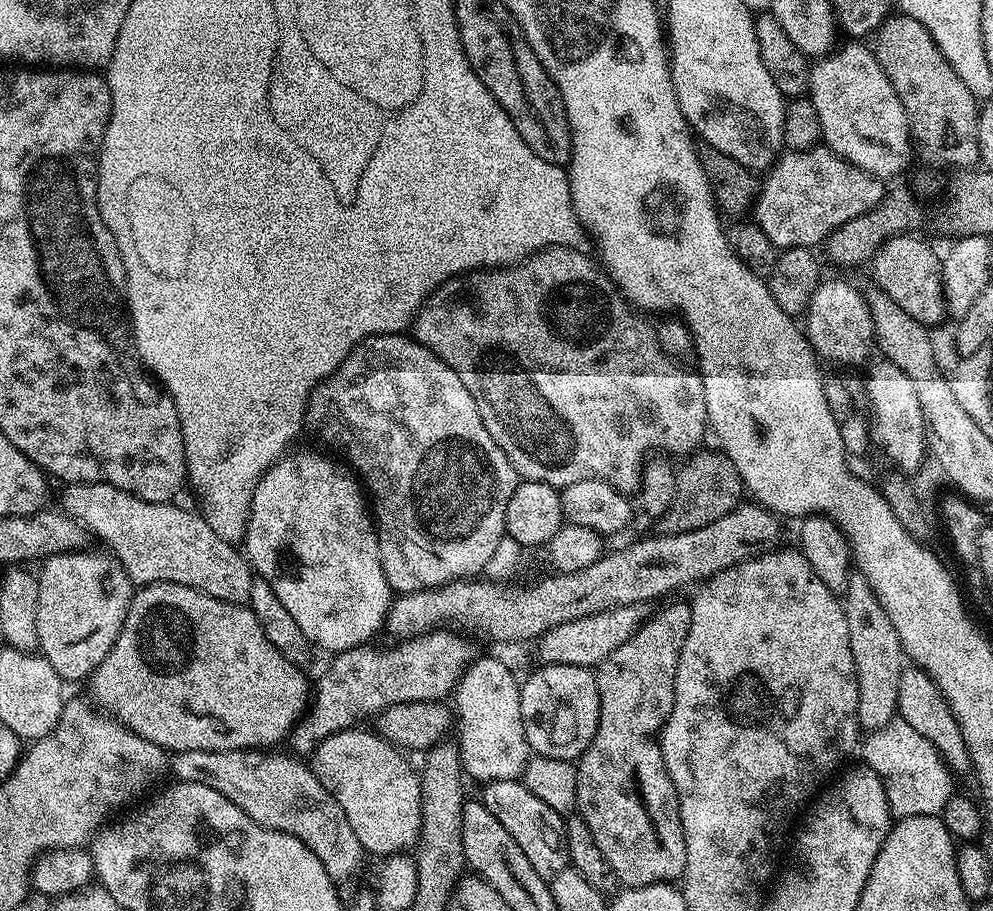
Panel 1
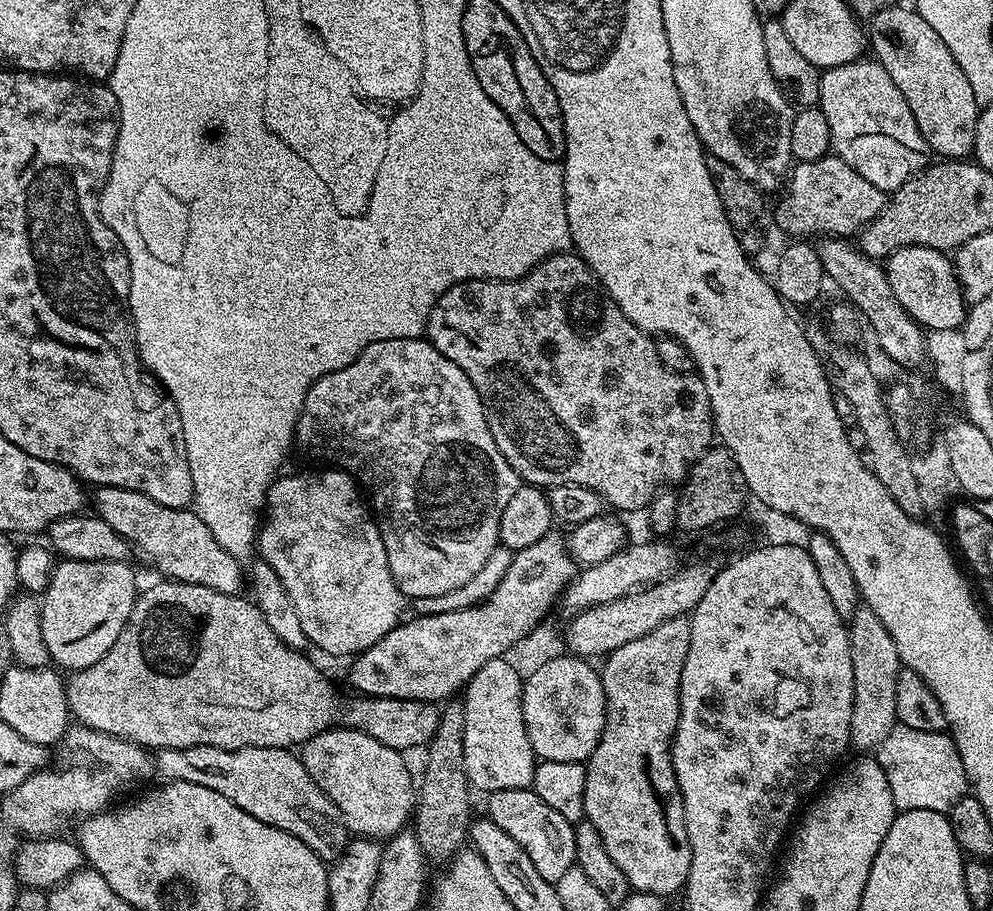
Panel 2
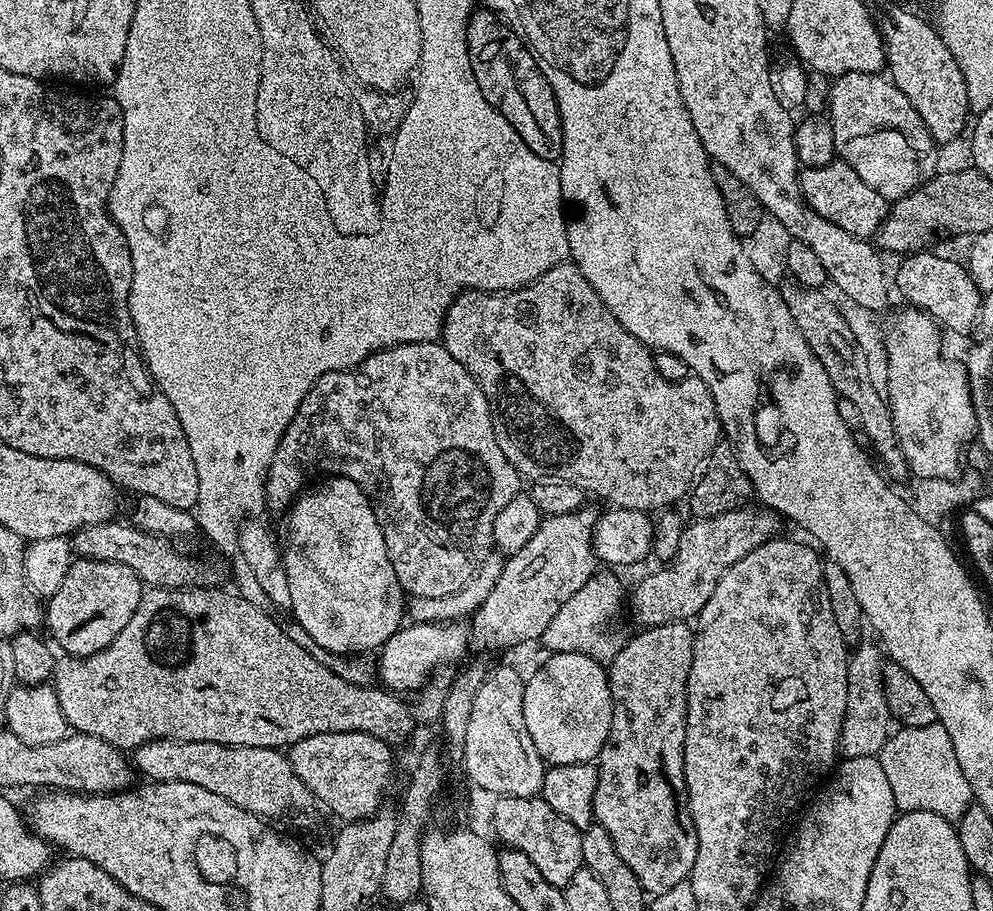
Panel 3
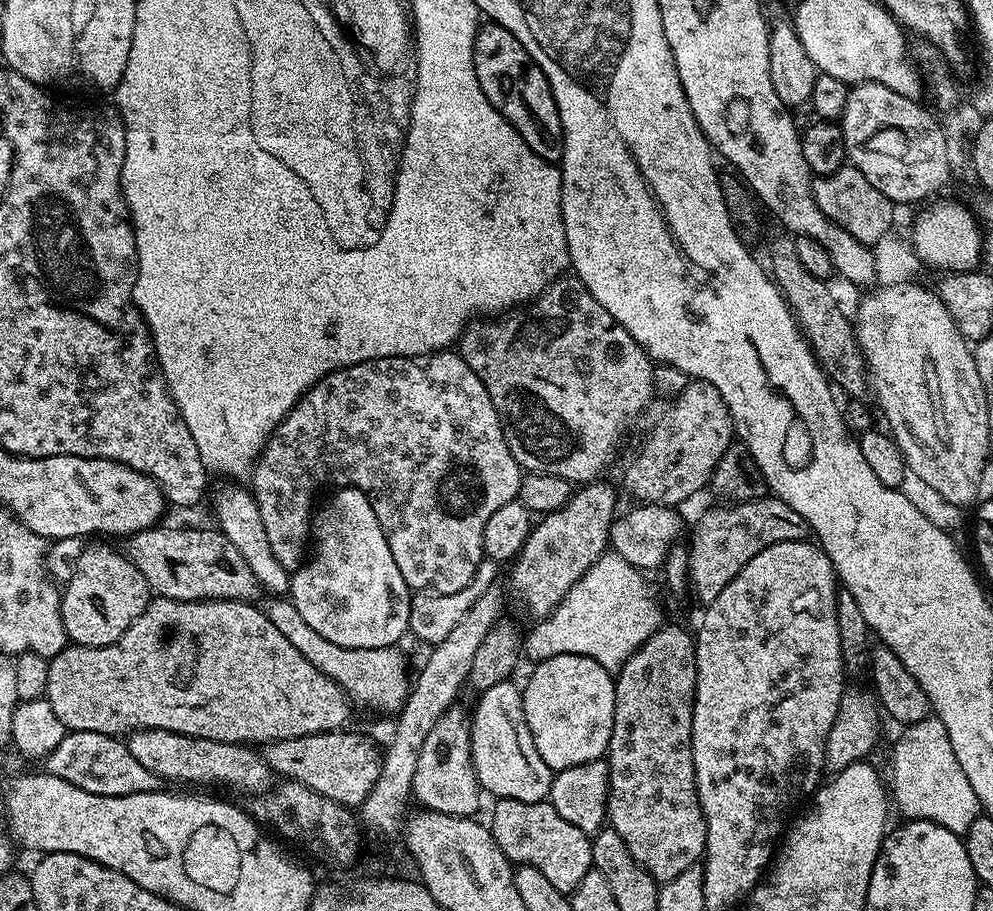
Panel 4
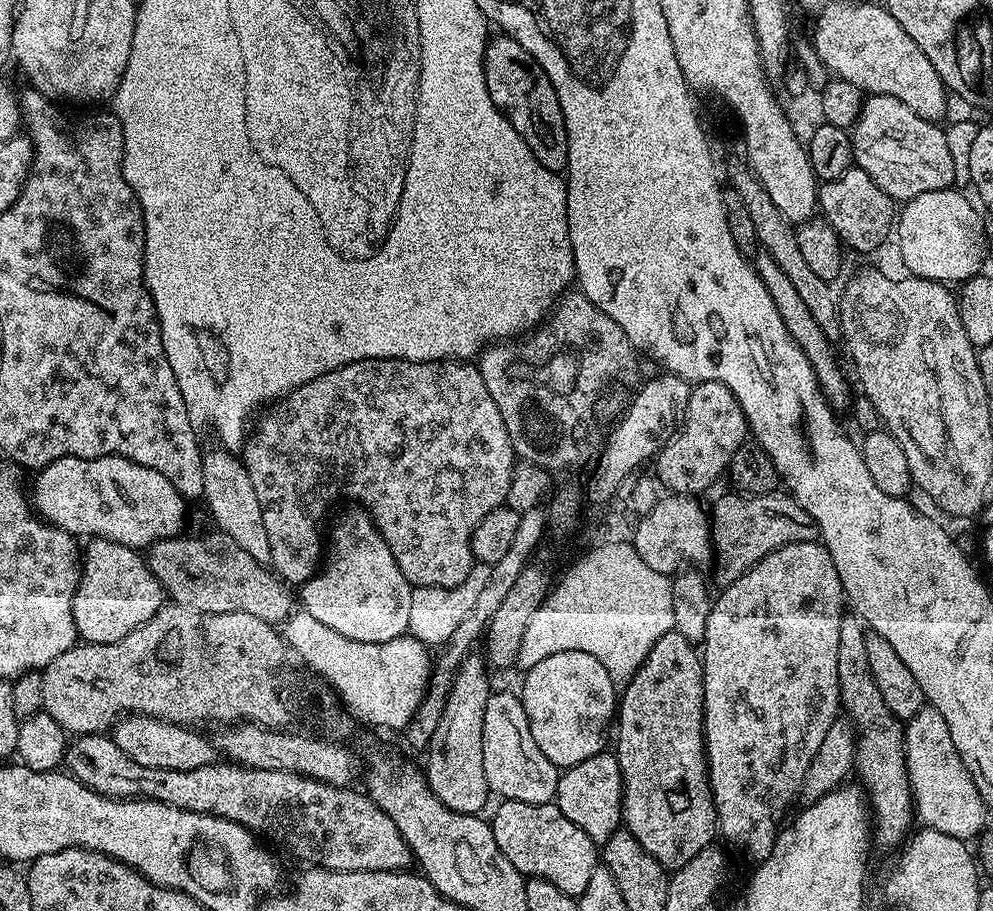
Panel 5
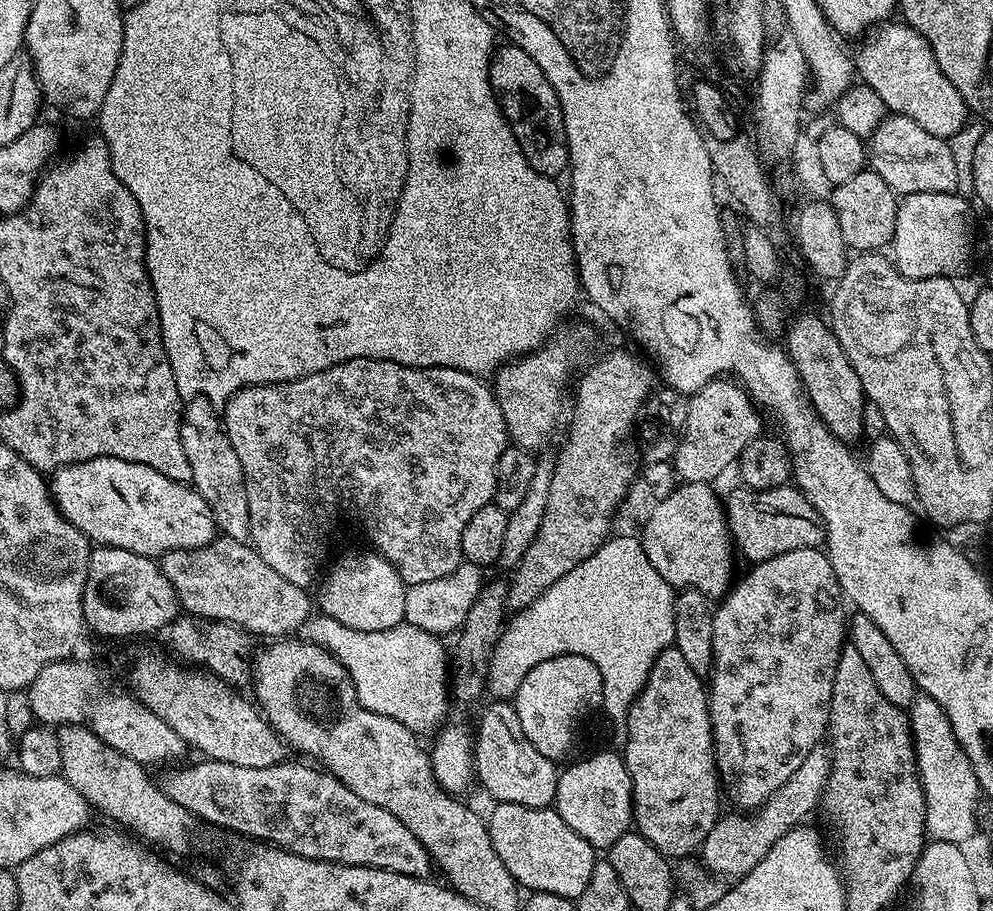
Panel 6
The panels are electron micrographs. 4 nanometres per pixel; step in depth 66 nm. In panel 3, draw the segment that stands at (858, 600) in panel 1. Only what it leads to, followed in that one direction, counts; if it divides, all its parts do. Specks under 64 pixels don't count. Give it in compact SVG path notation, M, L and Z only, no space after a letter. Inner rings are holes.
M861 642L851 649L848 657L848 685L846 686L846 714L842 718L842 730L840 731L839 755L844 758L862 758L863 756L879 757L882 746L888 741L890 729L894 721L890 714L890 706L886 702L886 690L884 689L885 653L879 643L867 644Z

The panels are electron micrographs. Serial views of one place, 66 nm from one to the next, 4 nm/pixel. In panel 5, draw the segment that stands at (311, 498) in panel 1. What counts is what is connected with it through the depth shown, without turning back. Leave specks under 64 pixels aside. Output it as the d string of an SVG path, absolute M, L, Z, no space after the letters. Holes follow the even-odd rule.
M367 511L348 512L332 528L332 541L327 541L326 555L322 567L316 575L299 585L298 600L303 611L318 618L330 630L338 630L346 638L354 638L354 642L390 642L390 638L398 638L408 632L410 596L413 585L398 570L398 562L394 562L394 554L390 554L390 546L382 538L379 528Z

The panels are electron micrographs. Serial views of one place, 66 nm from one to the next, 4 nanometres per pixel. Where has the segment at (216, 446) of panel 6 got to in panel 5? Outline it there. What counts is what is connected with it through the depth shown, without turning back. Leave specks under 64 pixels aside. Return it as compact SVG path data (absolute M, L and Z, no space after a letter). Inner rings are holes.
M227 450L205 451L203 453L204 465L202 466L202 486L204 494L203 503L208 503L208 512L219 531L224 532L250 558L254 558L260 564L271 565L270 542L266 539L266 530L262 526L262 512L258 506L258 494L254 494L254 482L250 482L248 472L244 469L244 461L239 455Z

